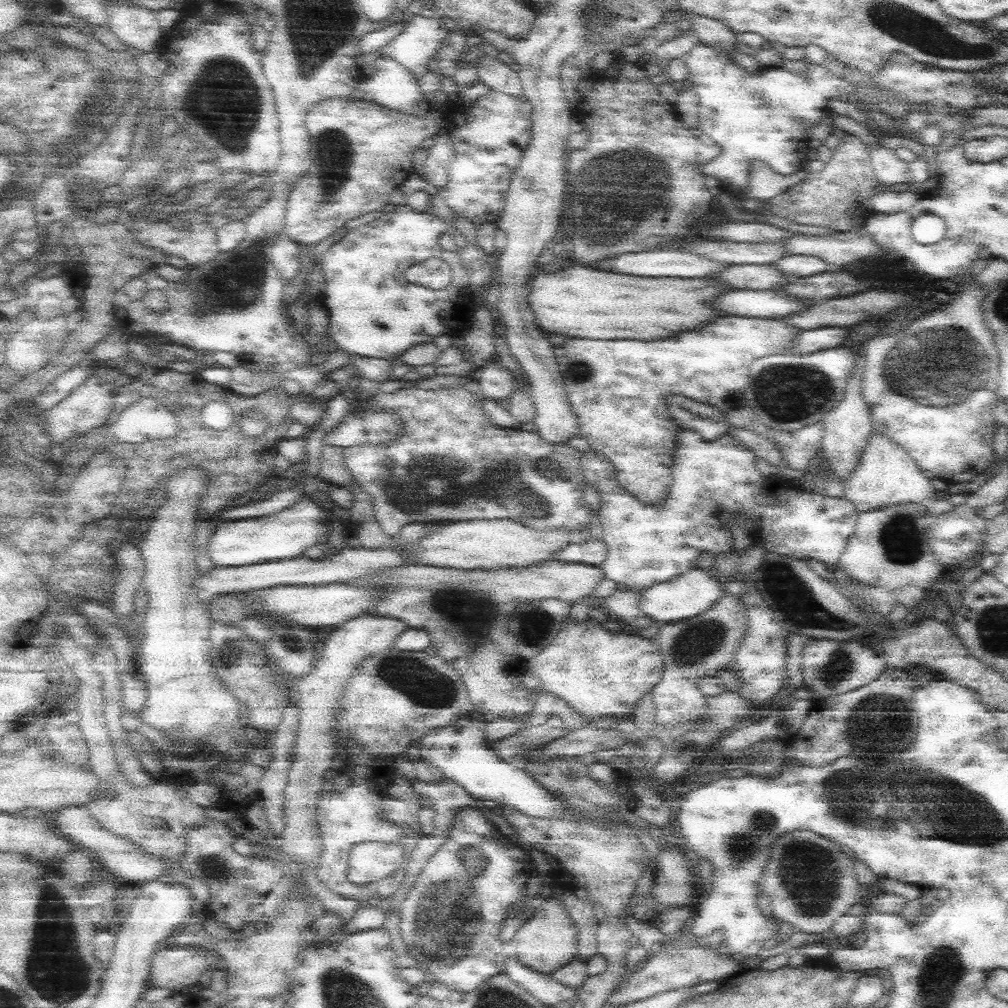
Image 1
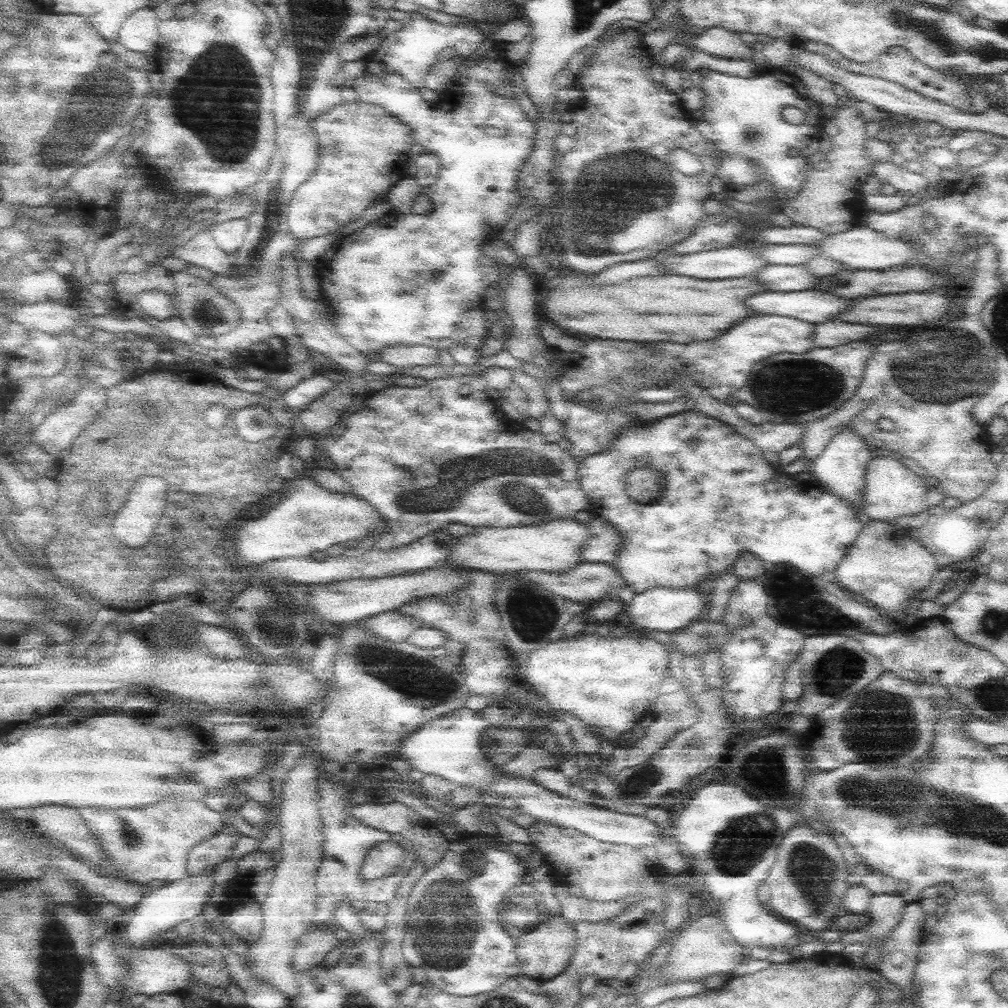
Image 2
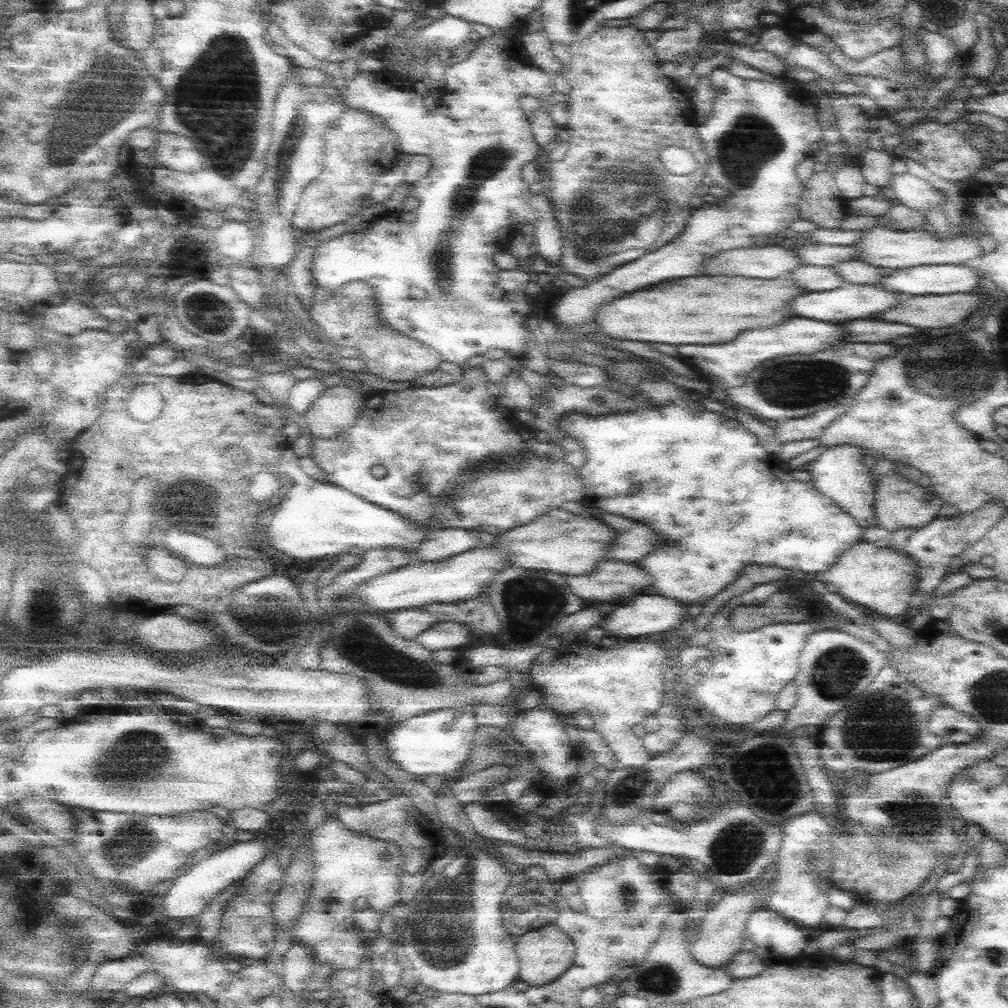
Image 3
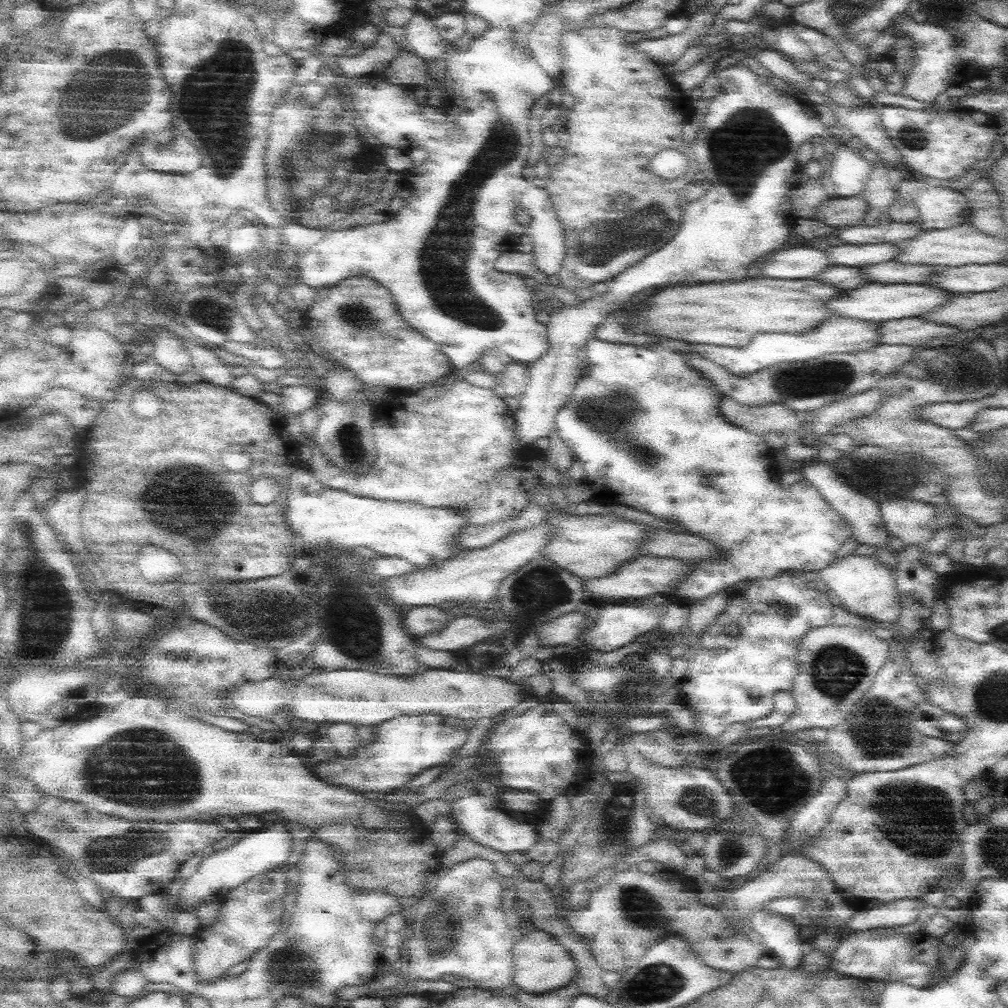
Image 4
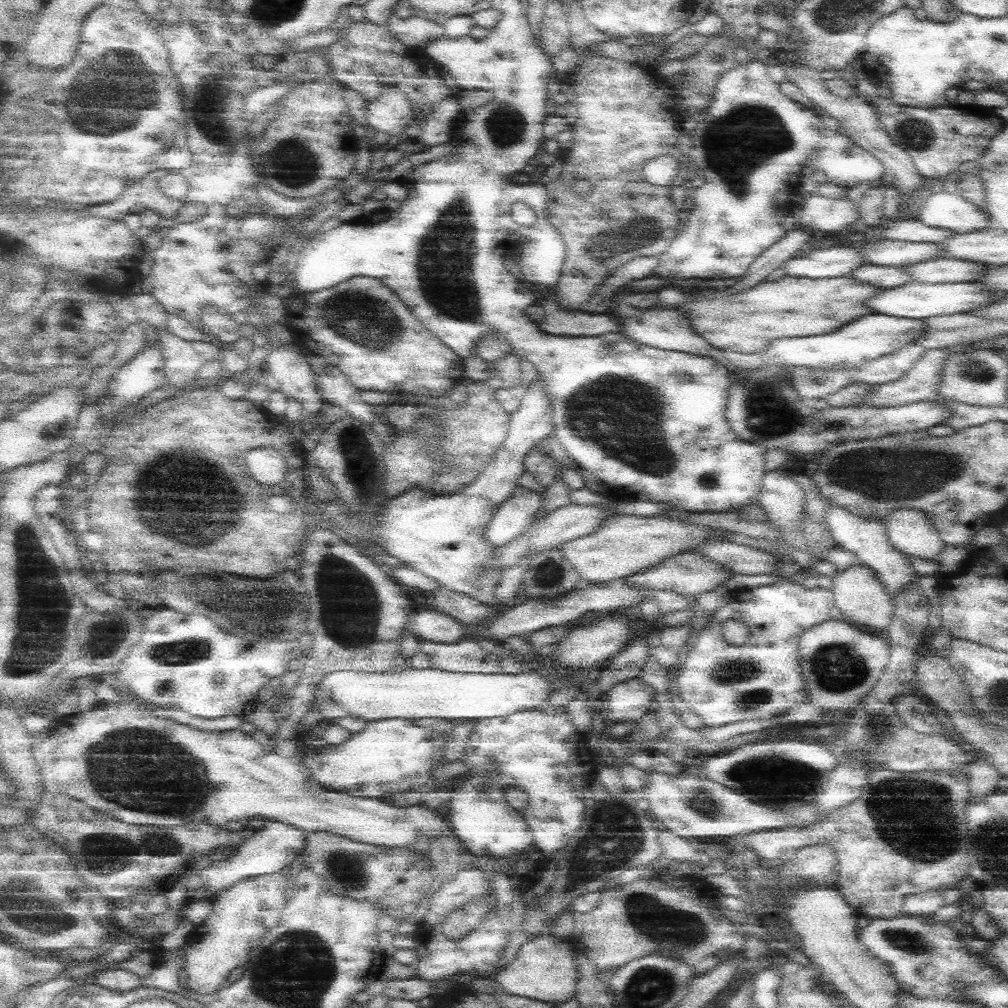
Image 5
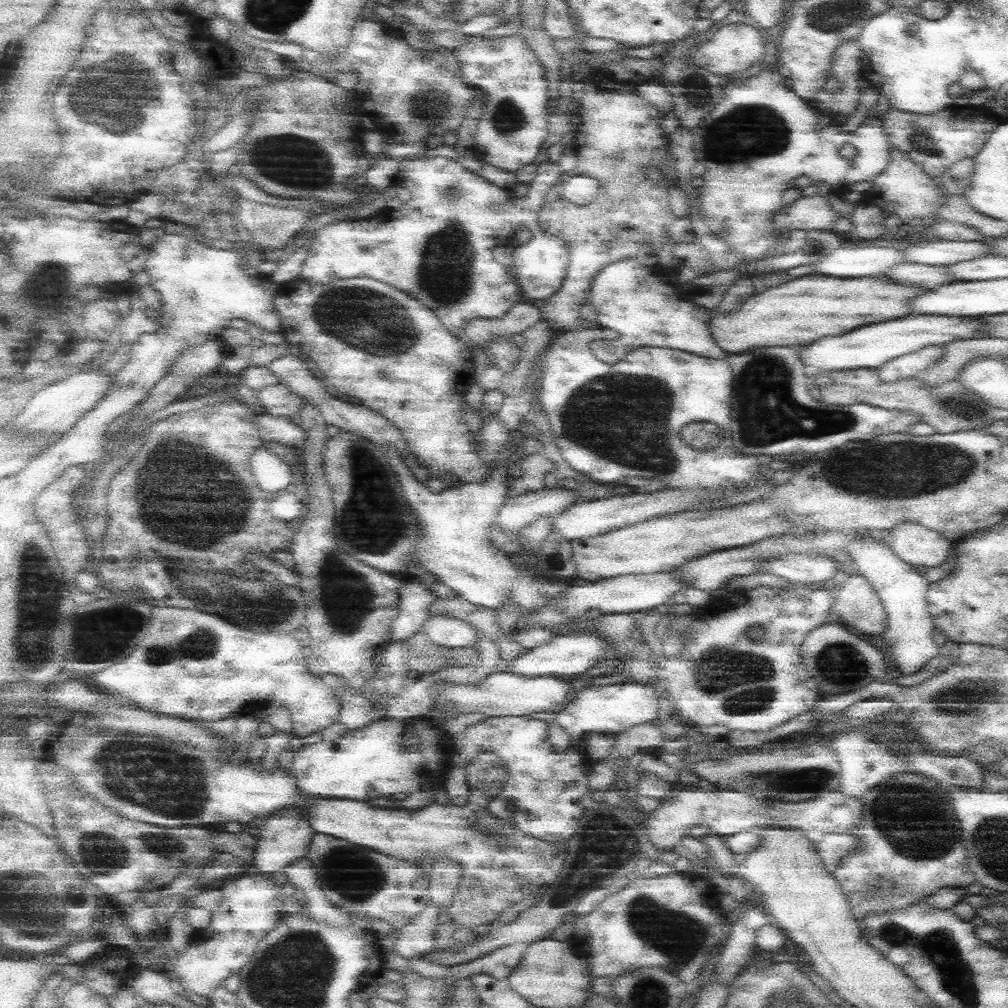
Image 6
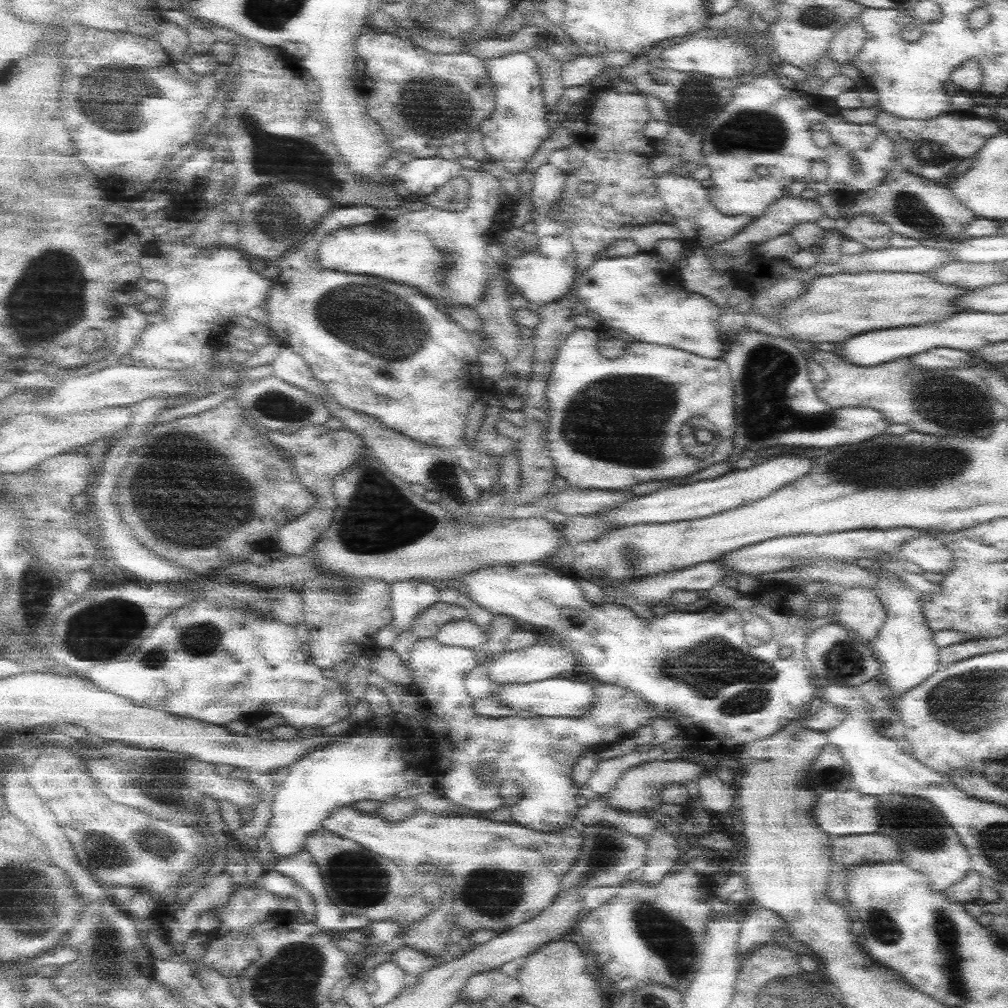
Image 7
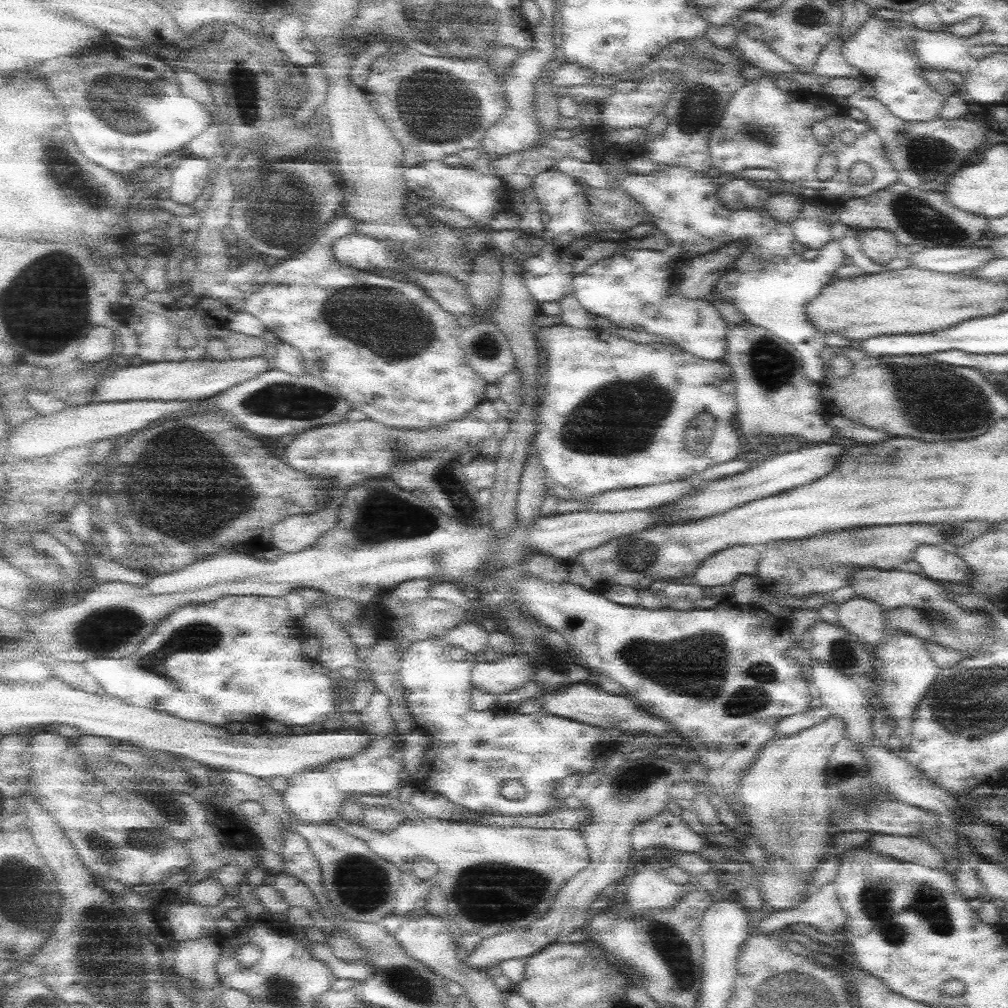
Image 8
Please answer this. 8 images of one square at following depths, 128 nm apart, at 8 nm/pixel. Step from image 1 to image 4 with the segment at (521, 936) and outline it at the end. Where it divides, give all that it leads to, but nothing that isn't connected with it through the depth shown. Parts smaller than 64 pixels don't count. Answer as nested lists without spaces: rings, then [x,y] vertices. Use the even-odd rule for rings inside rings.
[[[537,929],[529,931],[514,946],[513,954],[516,971],[512,984],[518,986],[521,992],[540,995],[550,993],[571,984],[576,975],[574,957],[550,932]]]

